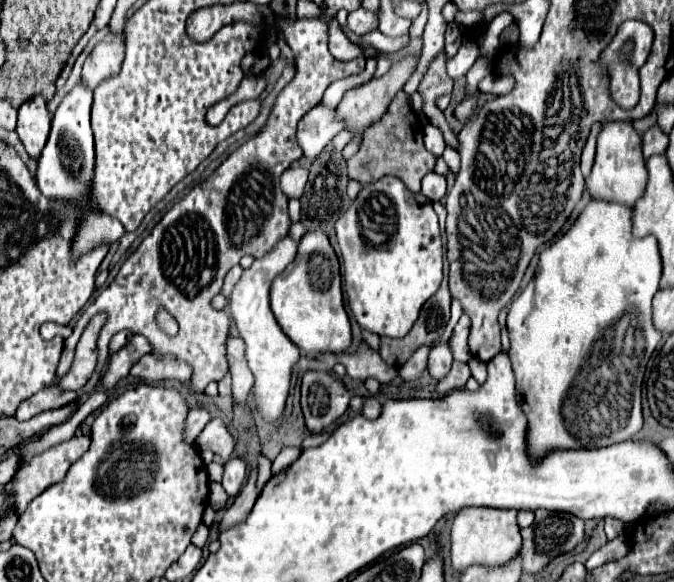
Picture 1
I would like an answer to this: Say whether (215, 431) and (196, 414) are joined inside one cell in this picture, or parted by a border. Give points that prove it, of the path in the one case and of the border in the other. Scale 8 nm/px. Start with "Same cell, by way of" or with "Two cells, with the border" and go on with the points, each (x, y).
Two cells, with the border (195, 442), (196, 439), (199, 437), (199, 434), (206, 428), (206, 425), (211, 421), (211, 418), (213, 417)

